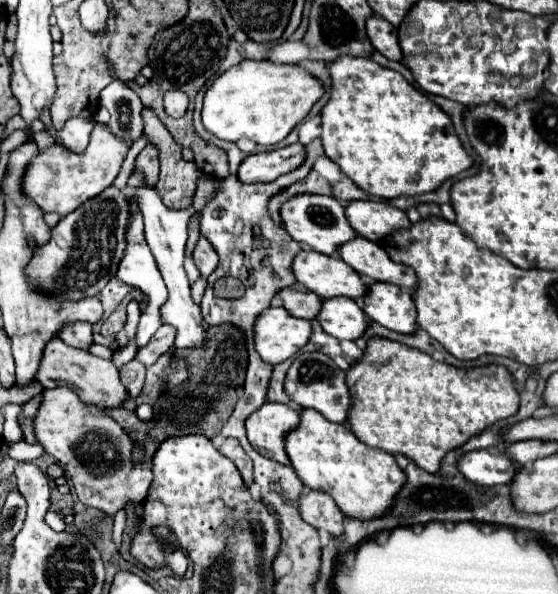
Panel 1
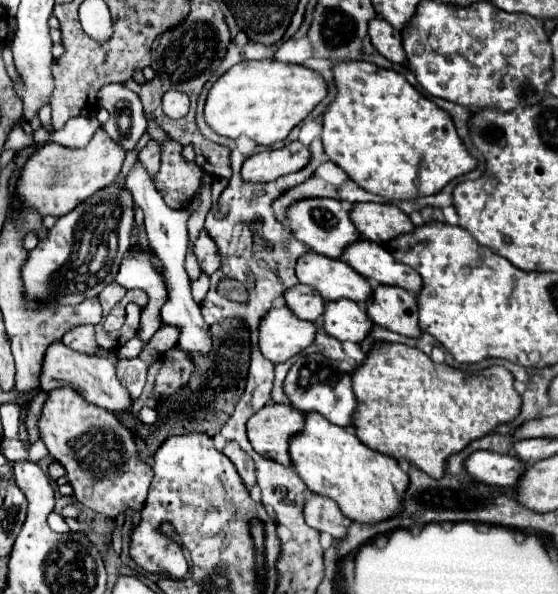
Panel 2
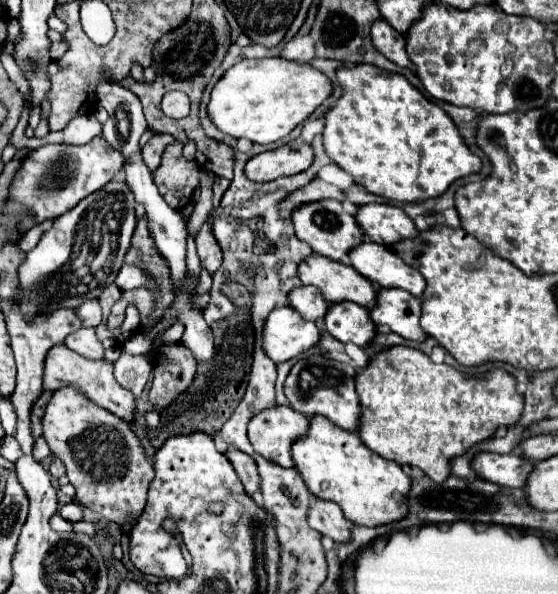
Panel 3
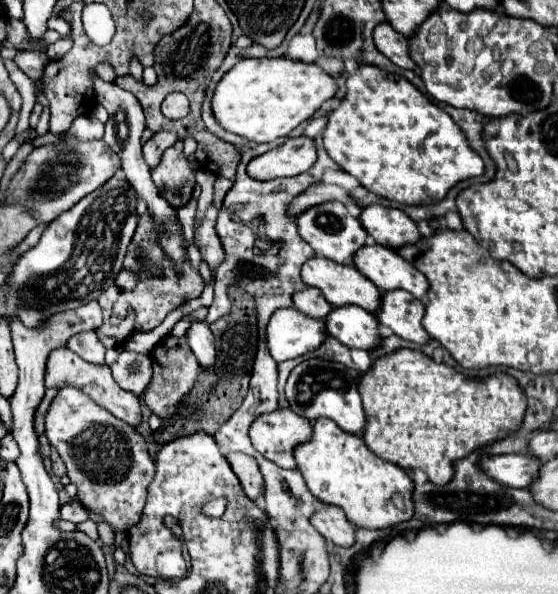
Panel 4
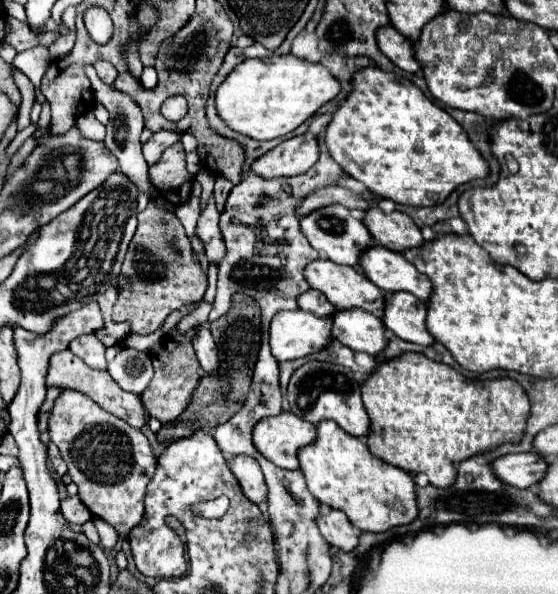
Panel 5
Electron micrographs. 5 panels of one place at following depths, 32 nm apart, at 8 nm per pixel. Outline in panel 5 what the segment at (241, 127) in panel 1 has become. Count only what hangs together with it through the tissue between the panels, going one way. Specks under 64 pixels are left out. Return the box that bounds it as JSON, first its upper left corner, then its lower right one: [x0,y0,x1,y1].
[216,56,340,142]

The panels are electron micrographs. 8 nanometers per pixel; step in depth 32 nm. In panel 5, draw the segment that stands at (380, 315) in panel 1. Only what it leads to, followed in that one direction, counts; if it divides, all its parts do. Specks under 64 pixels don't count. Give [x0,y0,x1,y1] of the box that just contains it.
[382,292,434,346]

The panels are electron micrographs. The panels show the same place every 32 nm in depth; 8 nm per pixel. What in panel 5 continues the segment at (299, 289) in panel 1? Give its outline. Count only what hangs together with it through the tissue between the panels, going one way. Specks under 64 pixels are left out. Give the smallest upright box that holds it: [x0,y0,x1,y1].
[298,288,336,318]

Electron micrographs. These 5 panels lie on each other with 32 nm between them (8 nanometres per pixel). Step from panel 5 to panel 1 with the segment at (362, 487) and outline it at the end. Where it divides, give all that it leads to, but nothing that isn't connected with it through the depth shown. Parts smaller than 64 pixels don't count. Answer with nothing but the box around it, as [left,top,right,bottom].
[286,408,404,520]

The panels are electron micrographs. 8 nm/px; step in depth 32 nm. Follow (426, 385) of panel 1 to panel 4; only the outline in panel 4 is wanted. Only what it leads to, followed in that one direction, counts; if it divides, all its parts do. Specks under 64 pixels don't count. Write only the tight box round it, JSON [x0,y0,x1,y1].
[358,348,526,486]

